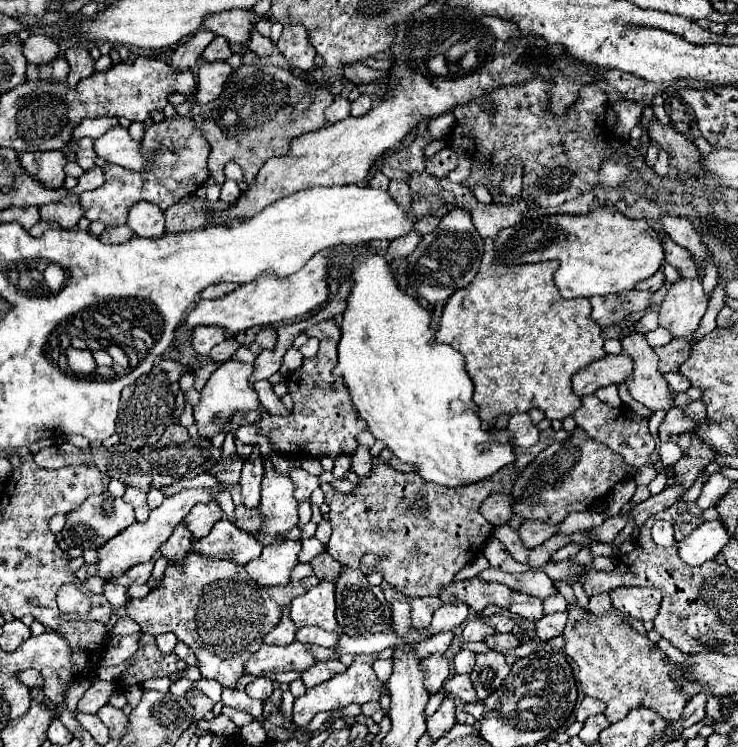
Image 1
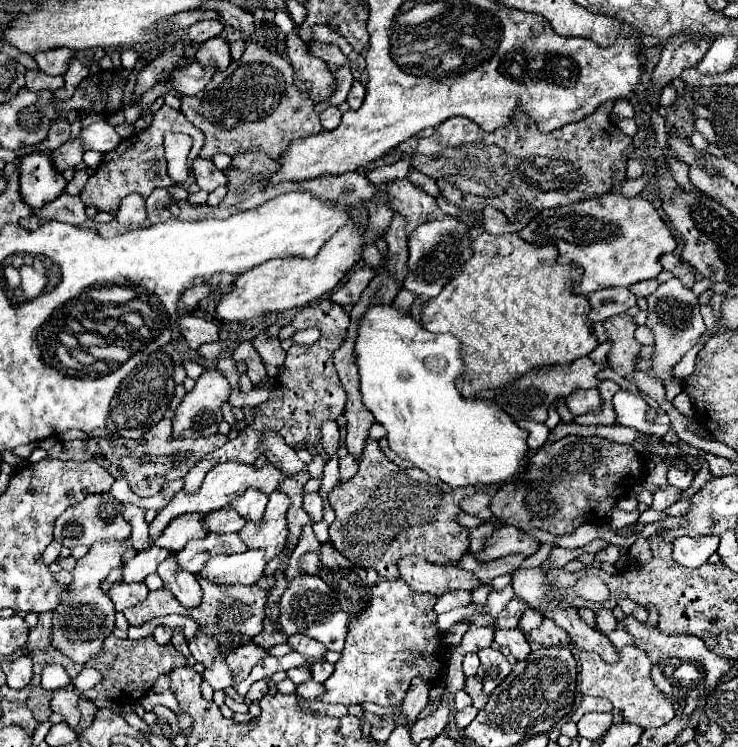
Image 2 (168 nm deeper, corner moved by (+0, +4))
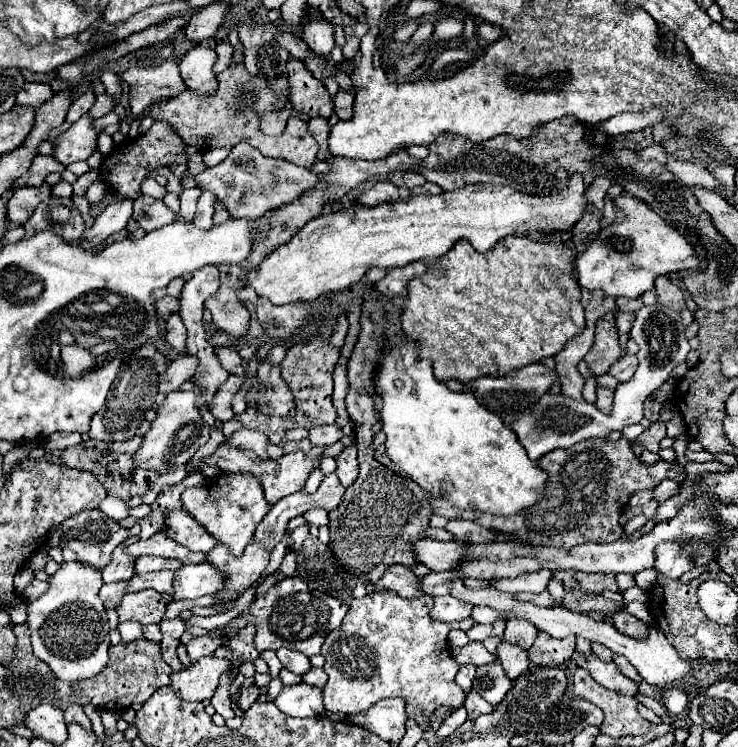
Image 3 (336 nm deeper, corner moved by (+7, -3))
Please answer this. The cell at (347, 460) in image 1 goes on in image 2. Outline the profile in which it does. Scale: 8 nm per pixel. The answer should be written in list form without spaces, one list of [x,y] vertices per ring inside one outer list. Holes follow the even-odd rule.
[[[324,421],[324,423],[322,423],[322,445],[324,445],[324,451],[326,451],[330,457],[336,453],[338,441],[340,441],[338,423],[336,423],[336,421]]]

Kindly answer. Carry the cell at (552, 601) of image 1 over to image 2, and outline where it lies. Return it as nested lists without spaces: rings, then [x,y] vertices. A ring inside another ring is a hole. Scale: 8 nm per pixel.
[[[526,609],[526,611],[522,613],[522,619],[520,619],[518,629],[524,631],[524,633],[530,633],[532,629],[540,627],[540,623],[542,623],[542,613],[536,611],[536,609]]]

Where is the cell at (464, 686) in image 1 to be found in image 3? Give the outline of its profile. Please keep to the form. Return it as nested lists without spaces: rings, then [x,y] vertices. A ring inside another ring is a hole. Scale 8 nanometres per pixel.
[[[471,690],[465,698],[465,708],[467,708],[467,714],[469,714],[469,720],[475,720],[479,714],[489,714],[493,708],[487,700],[483,700],[475,690]]]

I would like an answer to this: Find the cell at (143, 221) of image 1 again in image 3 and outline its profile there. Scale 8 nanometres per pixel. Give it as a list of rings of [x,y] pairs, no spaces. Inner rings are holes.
[[[119,200],[119,202],[113,202],[109,204],[97,218],[95,218],[95,224],[91,230],[87,230],[83,236],[81,236],[81,246],[85,250],[91,250],[93,246],[97,244],[103,244],[107,240],[107,236],[115,234],[115,232],[121,232],[129,218],[133,214],[133,202],[131,200]]]

